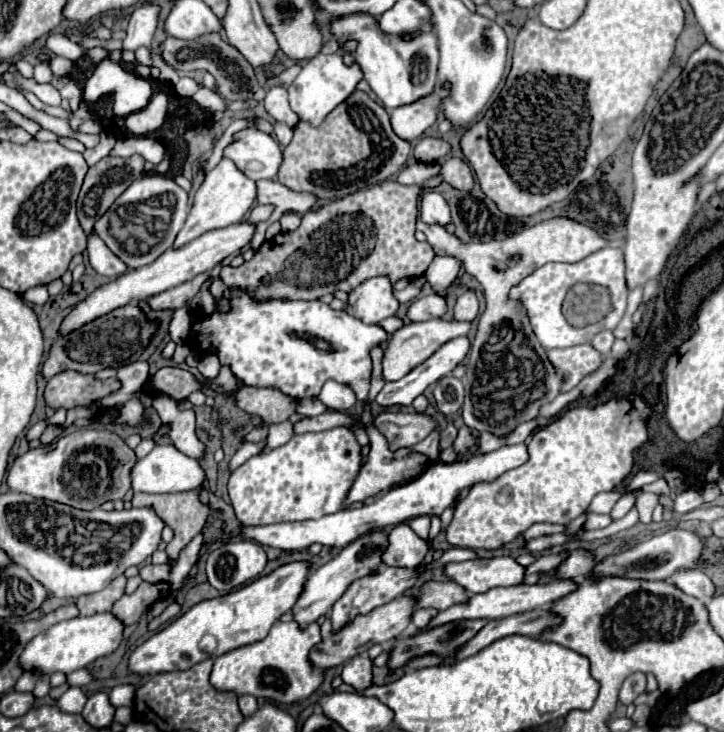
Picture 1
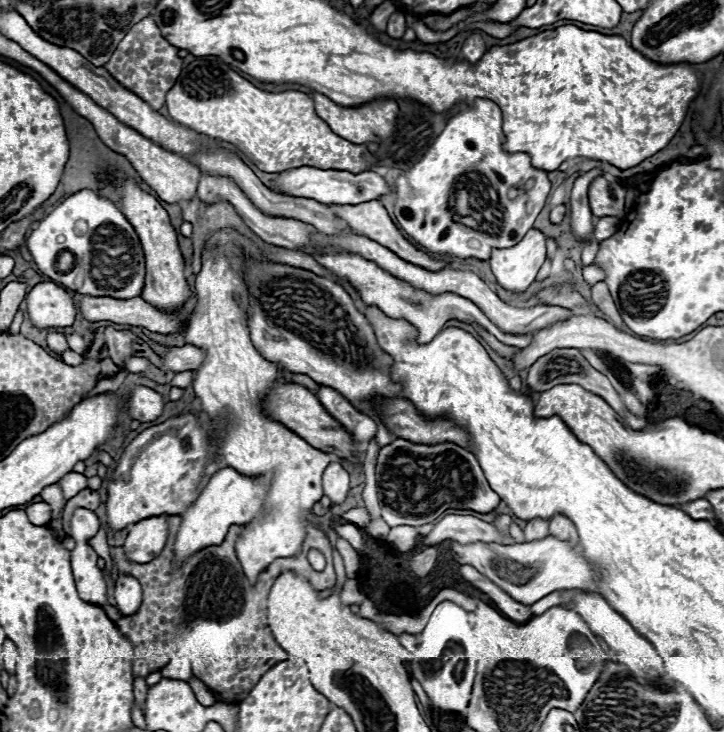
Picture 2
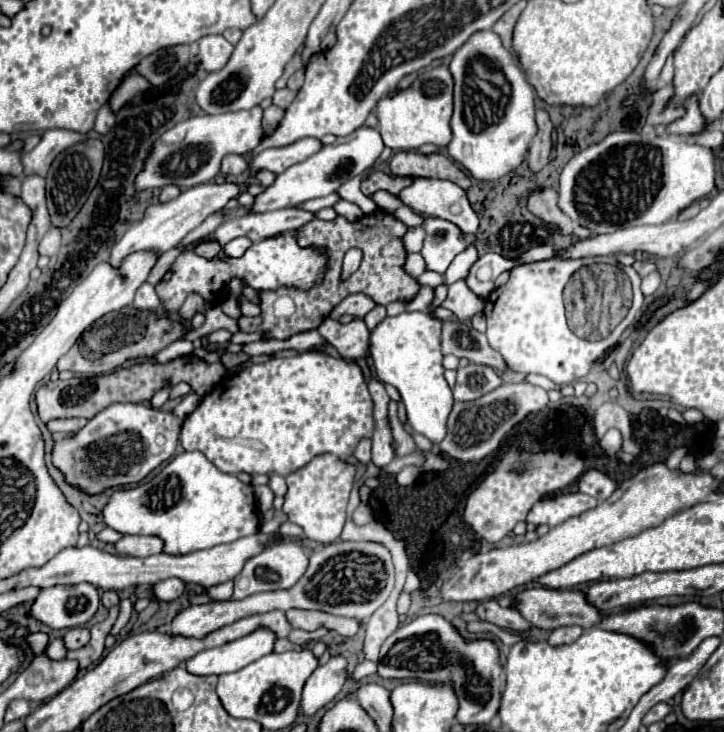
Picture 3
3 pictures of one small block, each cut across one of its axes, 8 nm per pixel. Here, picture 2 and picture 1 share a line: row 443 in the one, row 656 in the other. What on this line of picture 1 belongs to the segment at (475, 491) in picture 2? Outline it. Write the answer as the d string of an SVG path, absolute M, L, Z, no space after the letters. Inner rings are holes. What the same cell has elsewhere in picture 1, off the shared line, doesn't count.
M460 620L450 622L432 630L416 630L414 634L400 636L392 644L390 654L390 668L402 668L410 658L422 656L422 654L438 654L444 658L446 664L454 662L454 652L466 644L482 626L486 620Z

